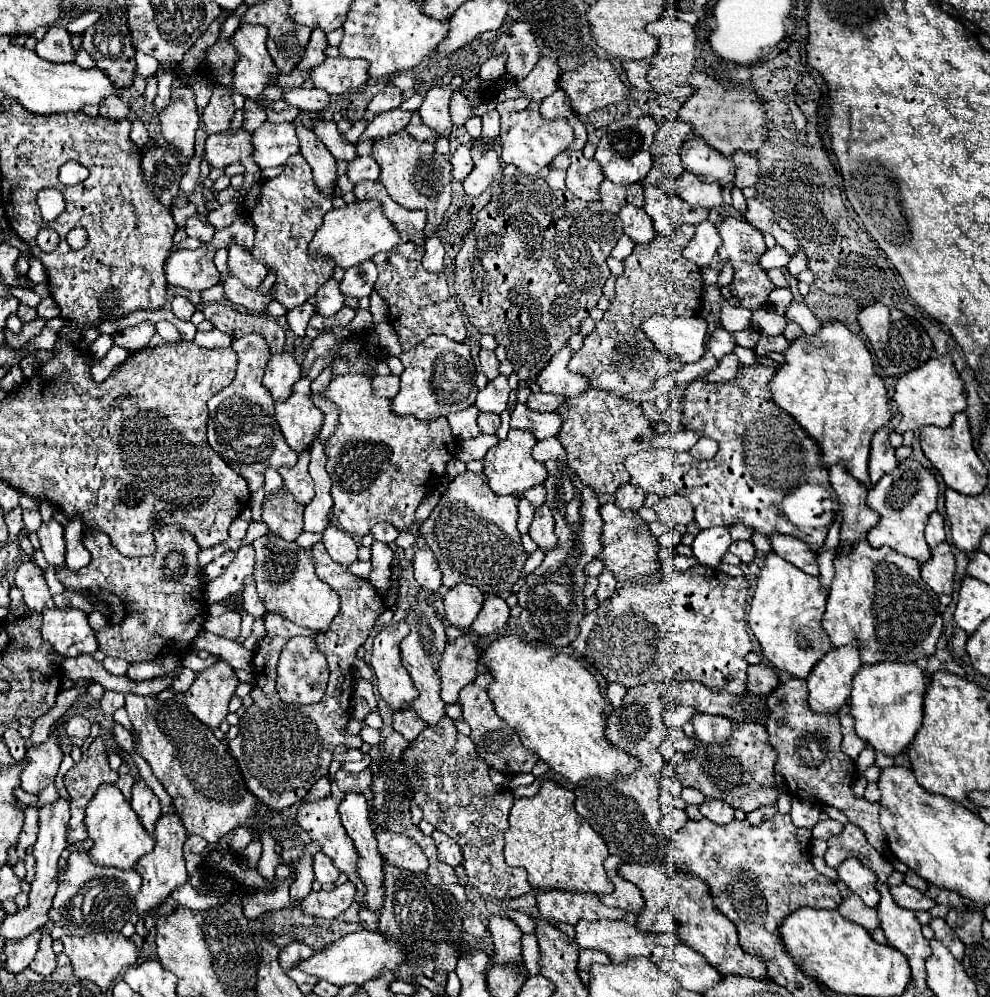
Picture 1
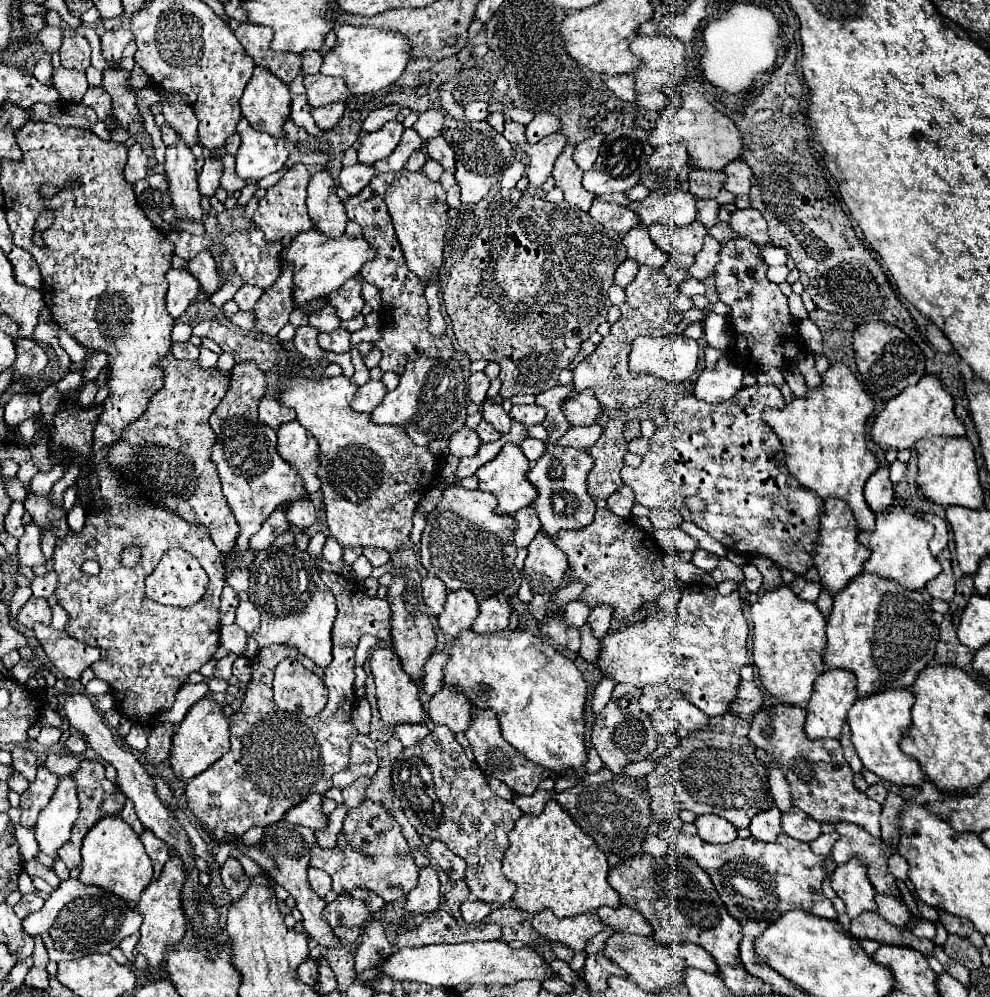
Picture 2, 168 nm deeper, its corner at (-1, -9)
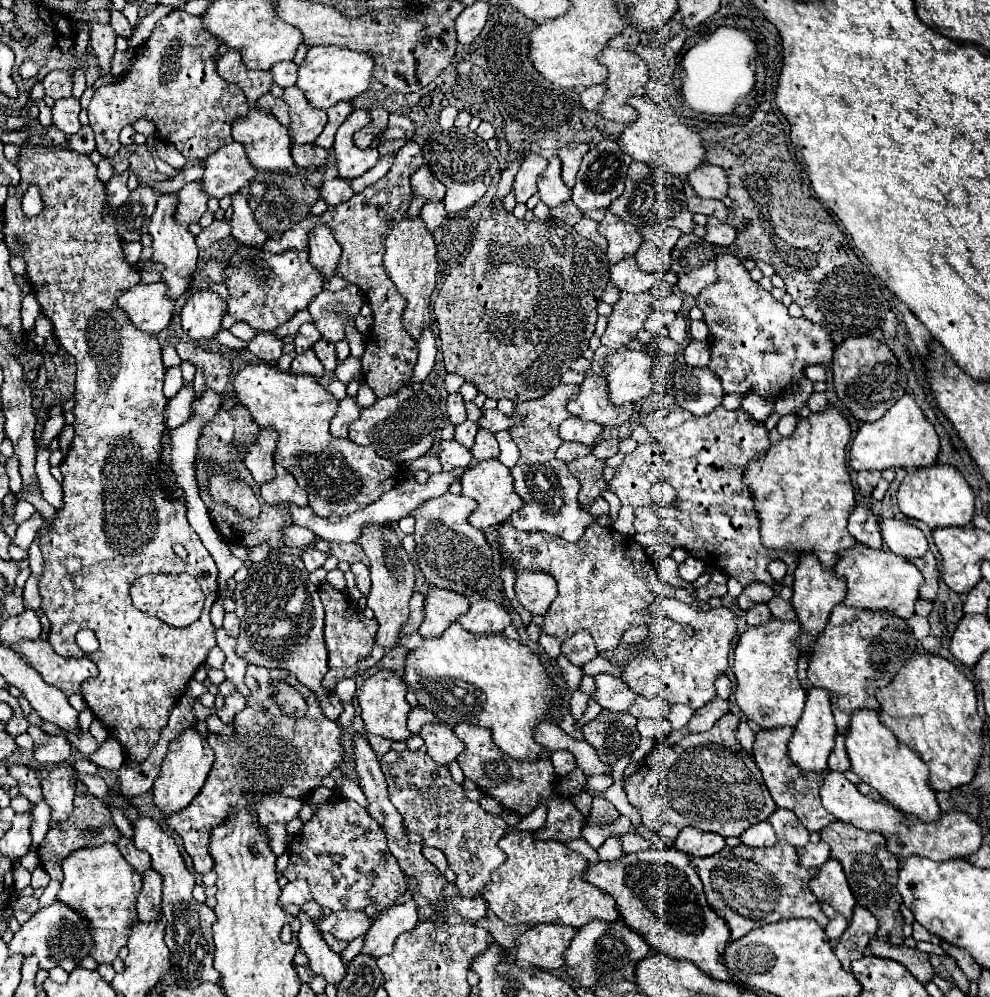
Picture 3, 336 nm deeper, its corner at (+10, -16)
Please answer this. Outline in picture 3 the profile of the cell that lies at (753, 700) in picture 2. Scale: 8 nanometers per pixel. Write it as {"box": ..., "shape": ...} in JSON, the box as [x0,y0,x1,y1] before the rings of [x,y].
{"box":[687,698,729,732],"shape":[[[715,698],[705,708],[699,708],[687,724],[687,732],[707,732],[723,714],[729,712],[729,702]]]}

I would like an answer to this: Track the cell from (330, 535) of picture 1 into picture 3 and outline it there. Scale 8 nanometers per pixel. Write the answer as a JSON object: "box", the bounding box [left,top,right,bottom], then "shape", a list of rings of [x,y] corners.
{"box":[301,546,327,572],"shape":[[[311,546],[311,548],[307,548],[307,550],[301,554],[301,560],[303,560],[305,568],[307,568],[309,572],[313,572],[313,570],[317,570],[317,568],[323,566],[323,562],[327,560],[327,554],[323,554],[323,552],[317,550],[315,546]]]}

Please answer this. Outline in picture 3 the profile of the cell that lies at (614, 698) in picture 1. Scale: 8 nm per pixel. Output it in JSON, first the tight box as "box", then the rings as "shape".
{"box":[569,690,589,720],"shape":[[[577,690],[577,692],[571,696],[569,704],[571,704],[571,714],[573,714],[575,720],[579,720],[579,718],[583,716],[583,712],[587,710],[587,702],[589,702],[589,696],[587,696],[585,692],[581,692],[581,690]]]}

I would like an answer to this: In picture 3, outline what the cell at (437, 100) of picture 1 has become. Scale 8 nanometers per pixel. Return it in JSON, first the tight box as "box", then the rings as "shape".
{"box":[411,166,445,200],"shape":[[[421,166],[413,174],[411,188],[415,196],[423,196],[425,200],[443,200],[445,196],[445,186],[437,178],[433,178],[433,174],[425,166]]]}

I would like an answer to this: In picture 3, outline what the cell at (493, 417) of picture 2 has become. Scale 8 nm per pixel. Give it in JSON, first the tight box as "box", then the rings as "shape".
{"box":[471,430,499,460],"shape":[[[479,430],[475,436],[475,444],[471,448],[471,454],[475,460],[489,460],[489,458],[497,458],[499,456],[499,444],[495,440],[495,436],[491,432]]]}

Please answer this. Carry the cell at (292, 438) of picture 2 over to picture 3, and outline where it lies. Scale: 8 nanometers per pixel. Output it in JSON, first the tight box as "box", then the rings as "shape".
{"box":[261,464,307,506],"shape":[[[279,464],[275,466],[275,480],[269,484],[261,486],[261,498],[267,504],[279,506],[279,504],[297,504],[297,506],[307,506],[307,492],[297,484],[291,472],[285,472]]]}

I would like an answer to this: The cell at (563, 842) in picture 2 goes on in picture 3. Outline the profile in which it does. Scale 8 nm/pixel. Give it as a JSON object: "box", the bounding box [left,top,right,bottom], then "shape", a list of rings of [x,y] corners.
{"box":[481,832,619,928],"shape":[[[517,832],[503,836],[499,848],[507,854],[507,860],[493,870],[491,882],[483,888],[481,896],[505,924],[565,924],[581,928],[595,918],[605,922],[619,918],[615,900],[583,882],[583,872],[589,862],[565,844],[553,840],[535,842],[531,832]]]}

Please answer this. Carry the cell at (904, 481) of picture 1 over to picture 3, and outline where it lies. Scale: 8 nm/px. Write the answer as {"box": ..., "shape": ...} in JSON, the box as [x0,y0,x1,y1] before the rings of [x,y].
{"box":[835,544,923,620],"shape":[[[857,544],[851,552],[847,552],[847,556],[837,560],[835,572],[847,582],[847,596],[845,596],[847,606],[873,610],[873,612],[885,610],[903,620],[909,620],[915,614],[913,608],[919,596],[917,592],[923,576],[921,572],[917,572],[917,568],[913,568],[913,564],[909,564],[907,558],[897,556],[893,552],[885,552],[885,550],[869,552],[869,548],[861,548]]]}

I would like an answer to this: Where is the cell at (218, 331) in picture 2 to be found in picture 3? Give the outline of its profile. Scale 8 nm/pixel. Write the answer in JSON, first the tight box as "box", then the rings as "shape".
{"box":[175,340,231,394],"shape":[[[191,340],[179,342],[175,350],[177,350],[181,360],[187,360],[195,368],[203,370],[205,386],[209,390],[213,390],[217,394],[223,394],[223,390],[225,390],[225,386],[229,384],[229,378],[231,378],[231,362],[227,358],[223,358],[217,352],[207,352]]]}

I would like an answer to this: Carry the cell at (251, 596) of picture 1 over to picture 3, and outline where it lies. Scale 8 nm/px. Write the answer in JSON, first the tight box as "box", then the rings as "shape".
{"box":[223,612,239,638],"shape":[[[235,612],[225,614],[223,628],[225,628],[225,632],[227,632],[229,636],[233,636],[233,638],[237,638],[237,636],[239,636],[239,618],[235,616]]]}

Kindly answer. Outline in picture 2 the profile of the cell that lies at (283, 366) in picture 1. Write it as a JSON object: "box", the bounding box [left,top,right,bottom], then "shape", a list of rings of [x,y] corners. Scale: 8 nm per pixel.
{"box":[258,395,296,429],"shape":[[[272,395],[260,399],[258,415],[260,415],[260,421],[264,421],[266,425],[272,425],[272,429],[278,429],[282,423],[288,423],[296,417],[292,409],[288,409],[286,405],[280,405],[280,401]]]}

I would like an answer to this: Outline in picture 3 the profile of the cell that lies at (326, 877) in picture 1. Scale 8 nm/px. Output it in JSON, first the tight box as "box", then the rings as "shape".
{"box":[279,880,311,906],"shape":[[[293,880],[293,882],[287,882],[287,886],[281,890],[281,896],[279,896],[279,904],[285,906],[285,904],[305,904],[309,902],[311,896],[309,896],[309,886],[303,882],[303,880]]]}

